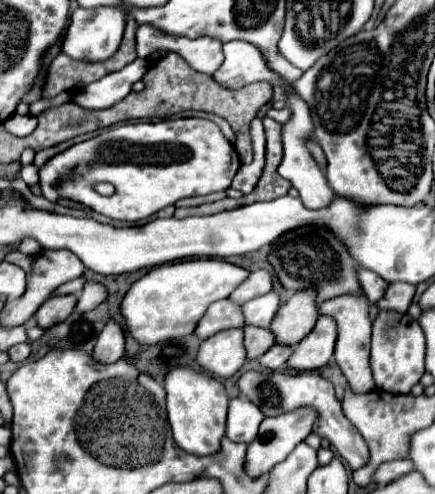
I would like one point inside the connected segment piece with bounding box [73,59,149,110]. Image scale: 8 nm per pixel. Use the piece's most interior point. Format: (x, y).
(110, 89)

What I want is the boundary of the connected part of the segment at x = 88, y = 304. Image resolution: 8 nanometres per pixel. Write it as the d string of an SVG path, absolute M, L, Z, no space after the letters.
M87 282L81 296L79 296L79 302L75 306L77 312L89 312L93 310L95 306L99 306L103 300L107 298L107 288L99 282Z

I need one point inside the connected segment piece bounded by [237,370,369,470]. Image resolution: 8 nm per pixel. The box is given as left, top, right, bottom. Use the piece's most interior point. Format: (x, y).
(274, 392)

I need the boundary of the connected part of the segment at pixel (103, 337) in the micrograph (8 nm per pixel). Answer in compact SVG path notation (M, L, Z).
M109 320L97 338L93 356L97 356L99 362L109 364L109 362L119 360L123 354L125 354L125 332L119 322Z

